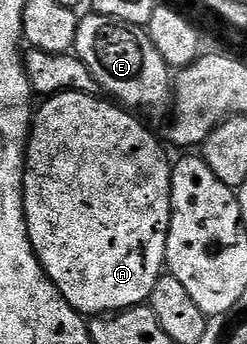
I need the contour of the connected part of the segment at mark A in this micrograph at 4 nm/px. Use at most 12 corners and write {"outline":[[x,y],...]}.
{"outline":[[37,107],[32,248],[83,316],[147,305],[170,167],[129,109]]}

